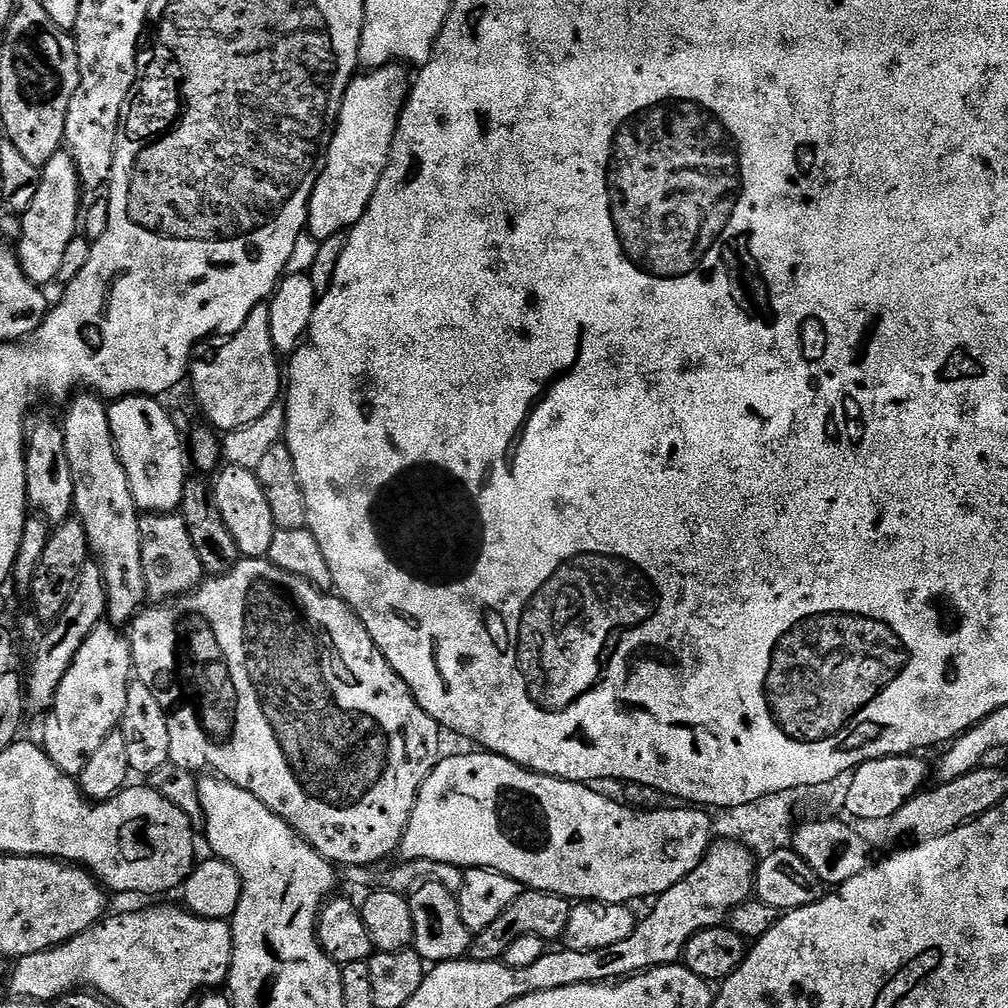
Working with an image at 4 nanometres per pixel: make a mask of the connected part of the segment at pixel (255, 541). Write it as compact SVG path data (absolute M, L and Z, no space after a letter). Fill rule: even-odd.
M228 464L219 469L216 478L214 495L218 502L218 510L222 510L222 519L226 522L226 526L230 526L230 534L234 534L234 542L238 542L241 557L249 560L267 557L270 542L274 542L277 526L270 502L267 501L266 490L262 488L262 482L256 477L255 471Z

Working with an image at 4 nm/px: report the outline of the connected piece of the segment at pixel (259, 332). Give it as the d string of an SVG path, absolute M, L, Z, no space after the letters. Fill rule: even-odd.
M267 303L259 304L239 330L225 337L213 352L197 355L191 361L190 384L192 380L192 392L212 422L211 427L227 434L242 426L250 426L250 422L262 418L262 414L281 399L282 360L274 346L274 338L270 336Z

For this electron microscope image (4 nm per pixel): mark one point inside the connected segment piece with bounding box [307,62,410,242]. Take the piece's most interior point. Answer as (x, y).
(362, 139)

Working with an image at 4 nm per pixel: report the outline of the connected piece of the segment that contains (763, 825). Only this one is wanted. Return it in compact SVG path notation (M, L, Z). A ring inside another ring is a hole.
M852 769L838 774L836 778L818 786L808 786L803 790L796 788L779 791L778 794L764 795L762 799L743 803L742 806L715 808L711 813L713 833L719 839L739 840L757 857L769 856L777 852L778 849L791 845L792 825L790 826L790 818L794 805L799 802L801 796L806 796L810 800L821 796L824 803L836 807L837 810L842 810L846 804L849 789L853 785L854 774L854 769Z

